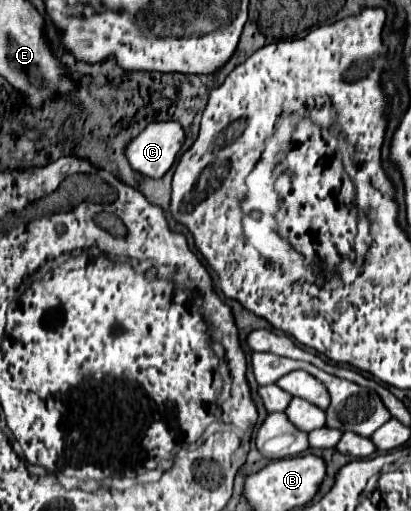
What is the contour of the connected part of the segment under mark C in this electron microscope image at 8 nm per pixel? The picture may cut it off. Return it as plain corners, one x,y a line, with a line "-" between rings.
152,121
134,137
124,155
130,167
150,179
160,179
174,163
184,143
184,129
176,121

